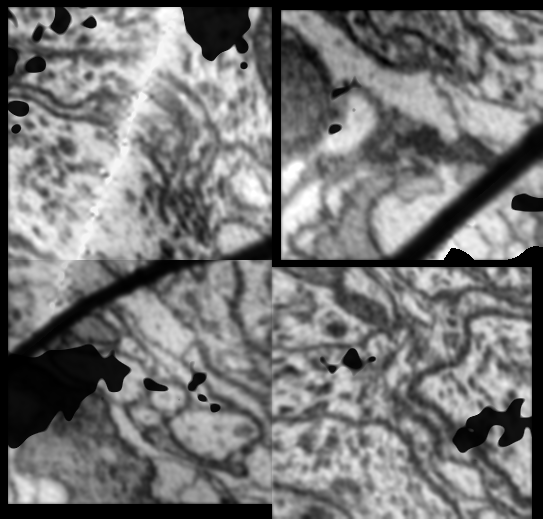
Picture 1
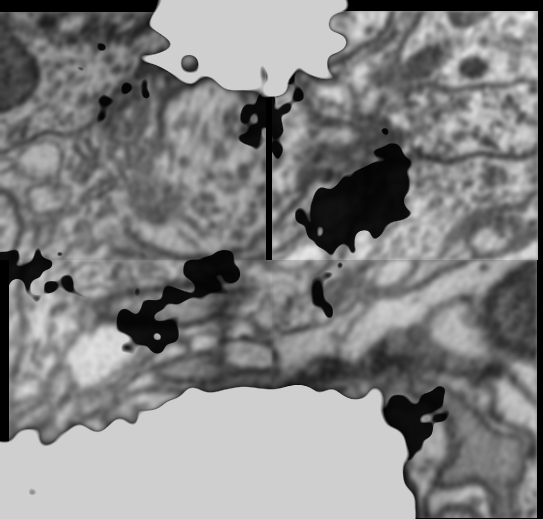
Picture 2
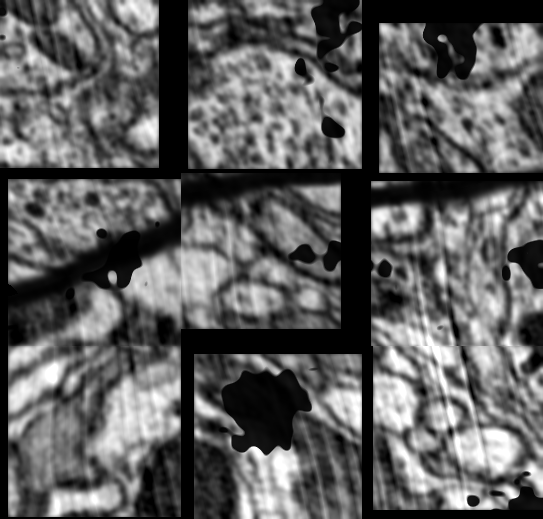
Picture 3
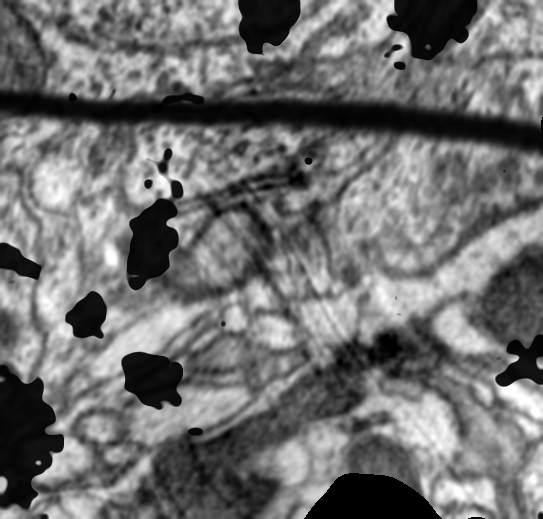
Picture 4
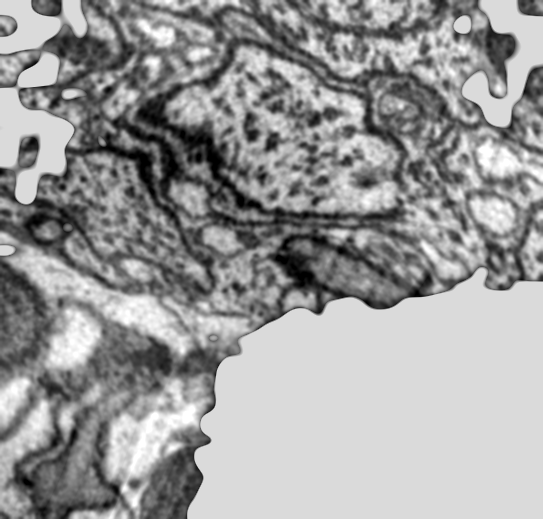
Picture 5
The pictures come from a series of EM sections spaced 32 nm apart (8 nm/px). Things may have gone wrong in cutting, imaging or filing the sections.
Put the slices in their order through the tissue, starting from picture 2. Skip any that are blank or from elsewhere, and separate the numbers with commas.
2, 5, 1, 4, 3

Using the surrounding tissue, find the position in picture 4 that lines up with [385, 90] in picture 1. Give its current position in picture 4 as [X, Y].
[420, 298]

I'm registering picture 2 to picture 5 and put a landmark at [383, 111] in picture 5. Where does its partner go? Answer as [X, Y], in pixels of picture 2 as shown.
[144, 117]

